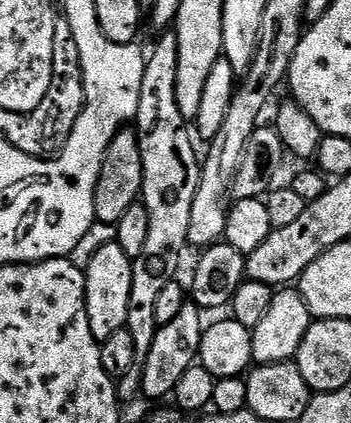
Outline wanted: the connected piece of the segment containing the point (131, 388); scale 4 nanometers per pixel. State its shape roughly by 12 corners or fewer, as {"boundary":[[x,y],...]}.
{"boundary":[[178,35],[146,59],[136,119],[148,240],[133,259],[136,360],[116,386],[139,397],[159,328],[179,277],[202,175],[176,108]]}

